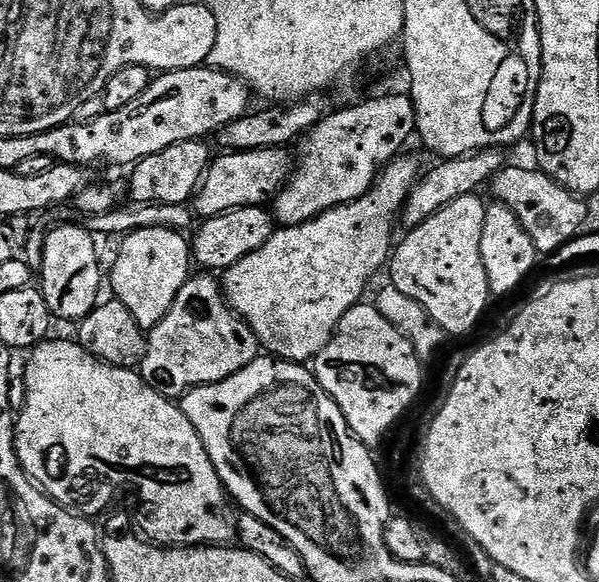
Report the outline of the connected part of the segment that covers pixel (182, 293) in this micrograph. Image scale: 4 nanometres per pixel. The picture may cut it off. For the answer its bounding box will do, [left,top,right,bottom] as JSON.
[141,274,261,398]

